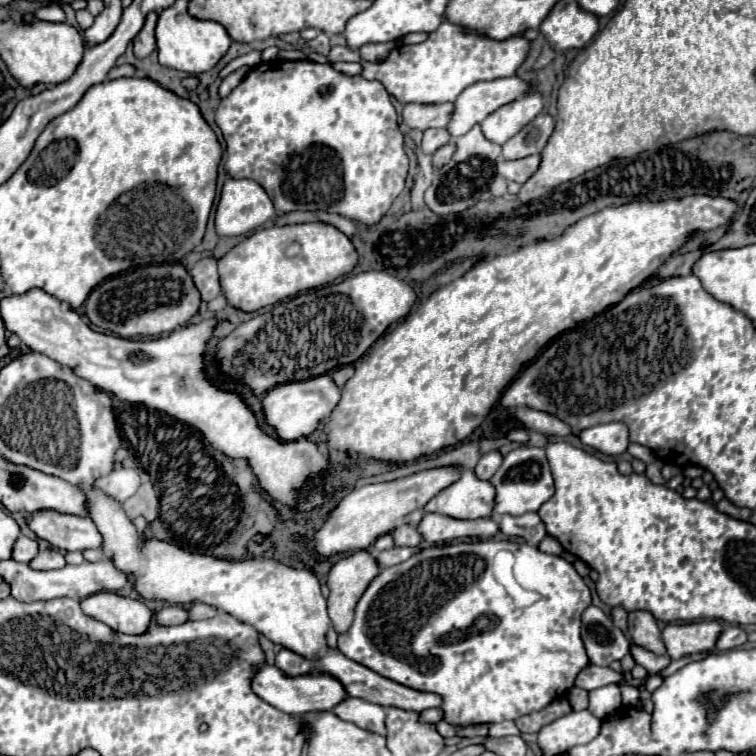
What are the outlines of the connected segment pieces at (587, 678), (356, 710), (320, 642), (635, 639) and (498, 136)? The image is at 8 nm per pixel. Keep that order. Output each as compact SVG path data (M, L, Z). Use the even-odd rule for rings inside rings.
M588 665L580 675L576 677L576 687L582 687L586 691L604 687L604 685L620 685L622 673L612 671L610 667L598 667L598 665Z
M346 697L342 703L338 703L334 709L332 709L342 721L348 721L348 723L354 723L356 727L360 729L366 729L366 731L372 731L372 733L378 733L378 735L386 735L386 725L384 725L384 709L380 705L374 705L374 703L368 703L364 699L352 699L352 697Z
M90 489L86 497L90 519L104 537L102 551L112 555L118 569L132 575L142 597L174 605L190 605L200 601L234 615L242 623L250 623L266 639L278 641L282 647L300 653L306 659L326 653L326 631L332 623L326 613L326 599L320 593L320 583L312 571L292 569L276 559L224 561L182 551L180 547L158 539L142 545L134 523L128 519L118 501L106 497L98 489Z
M648 611L628 613L628 637L634 645L644 647L654 655L666 655L666 647L662 643L656 619Z
M528 91L512 103L502 105L494 113L490 113L480 125L486 139L504 145L510 137L514 137L524 125L528 125L534 117L538 117L544 109L544 99L538 91Z

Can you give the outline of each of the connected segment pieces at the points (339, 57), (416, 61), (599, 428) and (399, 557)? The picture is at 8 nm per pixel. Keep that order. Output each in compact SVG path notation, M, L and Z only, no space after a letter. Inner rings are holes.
M332 47L328 53L328 61L336 63L336 61L360 61L360 53L358 51L350 51L348 47Z
M442 23L428 35L424 43L400 45L386 61L362 63L362 77L380 81L386 91L402 105L408 103L448 103L454 101L466 87L478 81L494 81L500 77L512 77L528 53L530 41L524 37L512 37L506 41L490 41L464 31L452 23Z
M604 423L584 429L580 441L592 449L598 449L606 455L620 455L628 447L628 427L624 423Z
M392 547L388 551L382 551L376 555L376 561L378 565L384 569L384 567L392 567L392 565L398 565L398 563L404 563L406 559L410 559L414 553L418 553L420 547Z

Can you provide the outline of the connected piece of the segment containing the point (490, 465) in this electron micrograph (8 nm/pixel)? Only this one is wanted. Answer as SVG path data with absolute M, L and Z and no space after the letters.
M490 451L490 453L486 453L484 457L480 457L480 461L478 461L478 465L476 465L476 475L480 477L480 479L490 479L492 475L494 475L494 471L498 471L498 467L502 465L502 459L504 459L504 455L500 453L500 451Z

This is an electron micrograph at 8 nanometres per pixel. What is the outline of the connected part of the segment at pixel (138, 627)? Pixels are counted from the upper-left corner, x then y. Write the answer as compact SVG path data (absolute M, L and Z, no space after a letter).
M96 593L82 601L84 613L96 617L118 633L144 635L148 627L148 607L136 599L116 593Z

